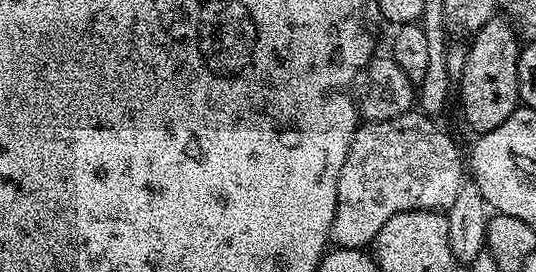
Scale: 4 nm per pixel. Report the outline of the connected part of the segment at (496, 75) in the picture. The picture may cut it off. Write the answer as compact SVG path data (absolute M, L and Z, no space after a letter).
M495 18L473 33L466 61L462 64L462 81L457 81L456 96L462 99L462 116L474 134L491 132L504 123L519 107L516 66L520 51L520 37L514 25L505 18Z

